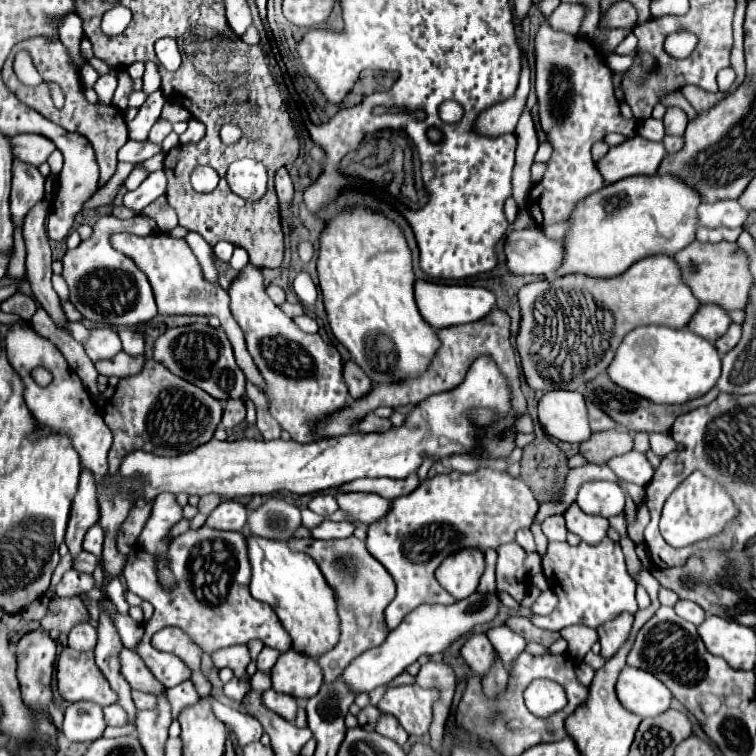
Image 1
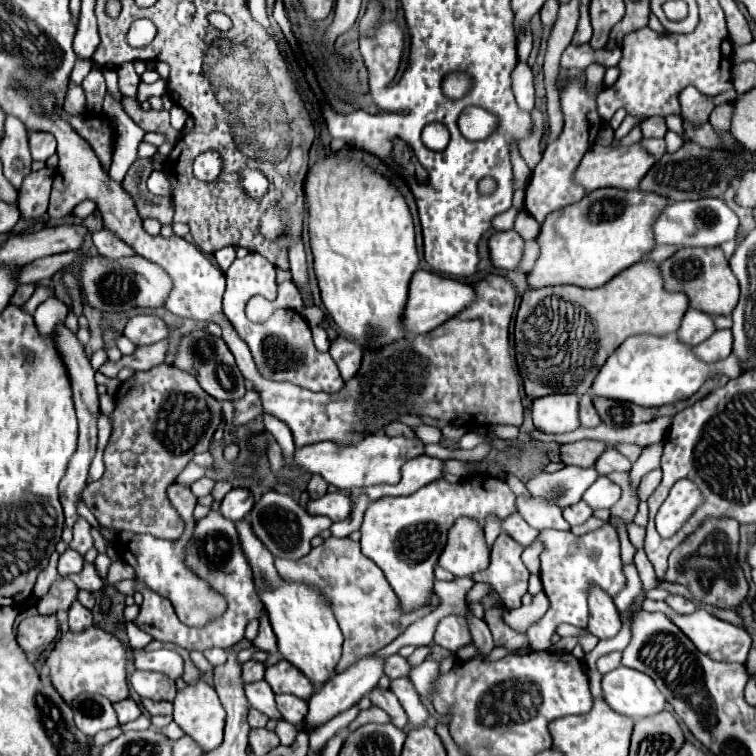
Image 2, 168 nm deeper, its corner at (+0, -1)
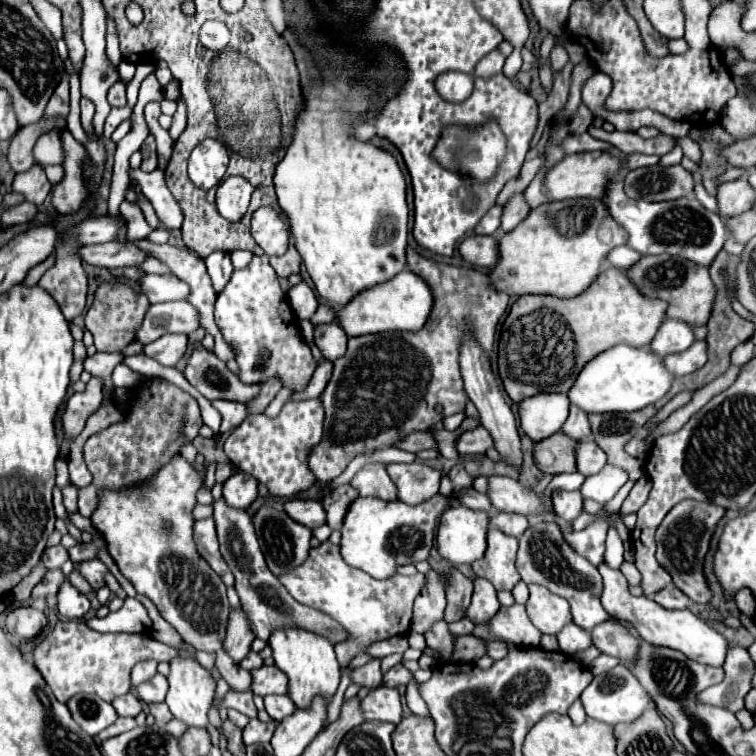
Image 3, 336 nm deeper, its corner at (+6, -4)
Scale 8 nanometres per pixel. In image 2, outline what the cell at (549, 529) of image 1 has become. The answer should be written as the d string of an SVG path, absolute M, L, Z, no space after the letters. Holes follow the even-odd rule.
M518 496L516 512L520 512L520 516L538 530L570 530L570 524L562 516L562 508L556 504L548 504L548 500L536 500L534 496Z

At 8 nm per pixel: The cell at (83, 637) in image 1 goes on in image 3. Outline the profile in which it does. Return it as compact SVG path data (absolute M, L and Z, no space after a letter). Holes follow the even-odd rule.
M64 581L64 585L58 591L58 615L60 619L82 619L86 611L90 609L90 601L86 595L82 595L78 589L70 585L70 581Z

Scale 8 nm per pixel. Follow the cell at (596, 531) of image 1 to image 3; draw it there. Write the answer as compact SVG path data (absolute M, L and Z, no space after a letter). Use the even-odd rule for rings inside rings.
M556 491L554 493L554 513L572 523L582 513L582 495L580 491Z

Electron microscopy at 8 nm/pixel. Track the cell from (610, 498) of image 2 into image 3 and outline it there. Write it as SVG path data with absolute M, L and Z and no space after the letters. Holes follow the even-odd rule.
M606 465L602 473L586 477L584 485L580 487L580 493L584 499L594 499L598 503L606 503L620 491L620 487L626 481L628 481L628 475L622 469L618 469L614 465Z

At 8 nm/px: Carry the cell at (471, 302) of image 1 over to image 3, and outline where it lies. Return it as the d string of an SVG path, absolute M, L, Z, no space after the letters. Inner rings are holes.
M402 271L390 283L384 283L382 287L372 287L370 293L358 295L354 303L342 307L338 311L340 323L348 337L368 335L368 333L386 333L386 331L420 331L424 323L430 317L430 311L434 307L432 289L412 271Z

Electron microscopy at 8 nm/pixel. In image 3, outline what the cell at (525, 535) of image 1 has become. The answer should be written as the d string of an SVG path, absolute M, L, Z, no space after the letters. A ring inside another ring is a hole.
M498 513L490 523L496 529L500 529L502 533L512 535L512 537L520 537L528 529L528 519L522 519L522 515L502 515L502 513Z

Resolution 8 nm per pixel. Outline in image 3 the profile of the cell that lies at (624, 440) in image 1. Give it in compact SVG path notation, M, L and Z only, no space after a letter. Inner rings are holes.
M564 433L552 435L550 439L544 439L536 443L534 447L534 459L536 465L544 473L574 473L576 471L576 445L578 441L570 439Z

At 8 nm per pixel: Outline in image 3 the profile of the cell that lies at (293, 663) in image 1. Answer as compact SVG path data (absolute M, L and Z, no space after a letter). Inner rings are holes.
M262 665L260 669L252 671L254 679L254 695L266 697L266 695L288 695L288 677L276 667Z

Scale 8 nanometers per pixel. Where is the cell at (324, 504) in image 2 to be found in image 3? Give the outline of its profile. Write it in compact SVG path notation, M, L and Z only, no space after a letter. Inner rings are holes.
M292 499L284 503L284 511L298 523L316 529L326 523L326 511L322 501L316 499Z

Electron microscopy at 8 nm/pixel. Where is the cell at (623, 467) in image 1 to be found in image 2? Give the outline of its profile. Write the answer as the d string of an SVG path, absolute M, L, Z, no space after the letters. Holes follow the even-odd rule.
M612 448L612 450L604 450L600 454L600 460L596 460L594 468L600 474L610 474L610 472L626 472L632 468L632 464L616 448Z

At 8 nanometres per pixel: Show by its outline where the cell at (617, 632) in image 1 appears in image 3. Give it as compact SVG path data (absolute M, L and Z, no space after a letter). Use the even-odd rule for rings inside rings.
M538 523L526 529L526 533L520 537L516 569L524 583L542 583L550 591L568 599L574 623L584 631L592 631L596 625L610 619L610 615L600 603L602 577L598 569L594 569L594 565L590 565L580 555L574 555L570 547L566 547L566 541L562 539L562 533L556 523Z

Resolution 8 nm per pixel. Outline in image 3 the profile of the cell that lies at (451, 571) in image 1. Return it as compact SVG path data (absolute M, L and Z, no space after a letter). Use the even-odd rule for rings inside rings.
M458 503L440 519L438 553L450 565L472 565L486 553L488 517L484 511L472 511Z

